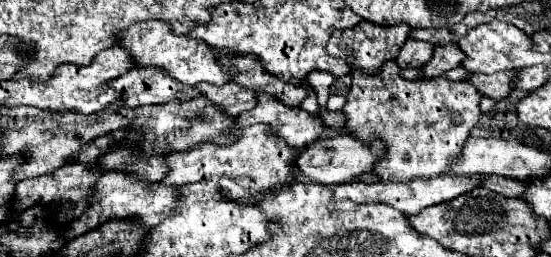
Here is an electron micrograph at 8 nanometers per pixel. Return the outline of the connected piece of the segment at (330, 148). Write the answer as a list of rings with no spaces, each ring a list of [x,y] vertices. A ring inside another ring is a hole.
[[[336,135],[336,137],[318,139],[302,147],[296,159],[296,167],[308,181],[314,181],[320,185],[340,185],[356,179],[362,173],[368,173],[370,165],[374,163],[374,157],[380,157],[380,155],[382,155],[382,141],[376,141],[374,145],[362,145],[362,141],[354,141],[354,137]]]

